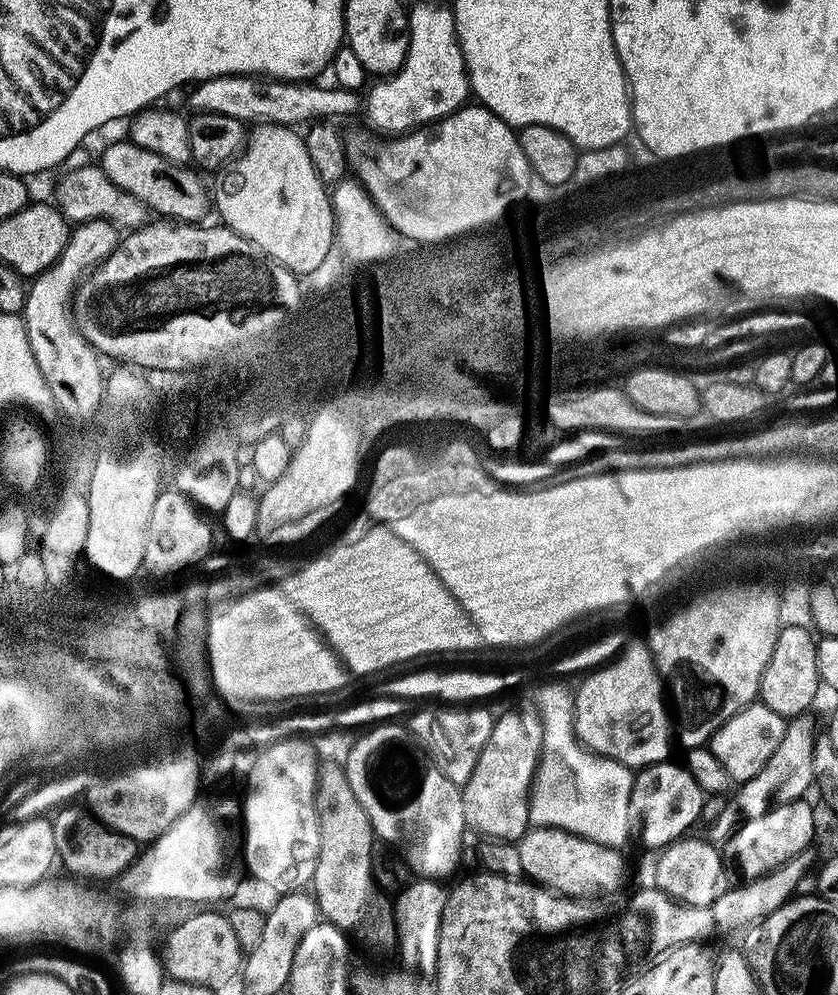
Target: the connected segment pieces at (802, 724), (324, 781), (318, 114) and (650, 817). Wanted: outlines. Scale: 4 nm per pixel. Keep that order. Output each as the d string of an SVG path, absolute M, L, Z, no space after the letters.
M811 715L793 716L784 725L784 738L778 744L778 750L770 756L770 762L754 778L743 781L739 785L740 793L721 810L716 821L708 828L707 839L717 846L727 844L728 840L738 831L741 824L754 818L762 818L778 804L789 804L795 800L803 800L813 787L814 748L818 727L811 720Z
M330 761L320 764L319 785L316 789L316 809L320 815L322 830L322 850L316 867L314 895L323 919L345 934L350 934L353 941L361 940L372 948L388 948L397 943L396 914L389 897L378 887L374 875L374 856L372 847L378 844L378 837L372 830L372 823L362 810L358 798L354 798L354 790L350 790L350 782L344 773L344 766Z
M216 76L195 85L188 102L193 111L214 112L238 118L250 124L300 124L317 119L350 116L365 107L365 97L360 92L348 91L339 86L322 88L303 81L274 80L259 76Z
M671 759L663 760L661 764L651 764L648 768L639 769L635 773L632 782L632 805L630 806L630 818L635 835L640 835L640 840L648 848L664 850L669 845L675 844L696 824L696 819L704 812L704 800L706 793L696 781L694 774L683 763L672 764Z

